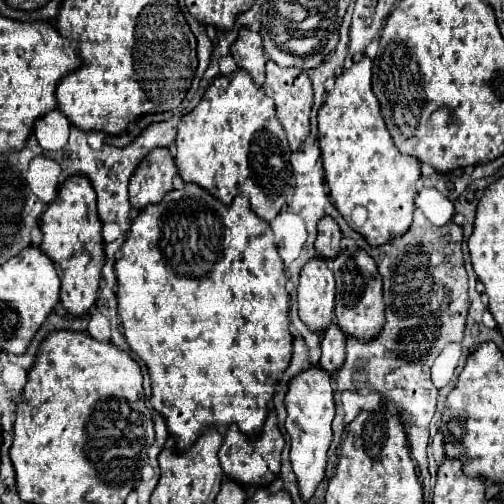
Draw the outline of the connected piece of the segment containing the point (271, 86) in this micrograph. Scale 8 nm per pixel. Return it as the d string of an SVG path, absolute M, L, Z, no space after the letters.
M266 62L266 80L264 80L264 86L262 90L274 100L276 104L276 116L278 120L282 122L284 130L286 130L286 136L288 136L288 142L290 142L290 148L292 150L298 150L300 144L306 140L306 136L310 134L310 122L308 122L308 116L310 116L310 108L314 104L312 100L312 84L310 84L310 78L304 70L296 70L296 68L280 68L278 64L274 62Z

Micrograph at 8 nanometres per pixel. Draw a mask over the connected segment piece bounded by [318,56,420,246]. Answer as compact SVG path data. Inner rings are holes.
M368 56L360 58L360 62L352 62L350 68L344 68L318 110L318 144L326 184L336 208L352 229L368 240L368 244L380 246L394 236L404 234L412 224L420 160L396 150L380 116L380 104L376 102L370 80L372 60ZM358 206L366 208L368 213L362 226L354 225L351 218L352 211Z

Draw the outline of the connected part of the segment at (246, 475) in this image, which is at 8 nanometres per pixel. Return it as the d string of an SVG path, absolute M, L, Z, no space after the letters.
M270 410L268 418L264 422L264 430L256 434L254 440L250 440L248 434L240 432L238 426L228 426L224 444L220 448L220 464L224 468L224 474L236 482L242 482L246 486L256 486L256 484L270 484L278 472L280 472L280 452L284 448L284 438L278 430L276 424L276 412Z

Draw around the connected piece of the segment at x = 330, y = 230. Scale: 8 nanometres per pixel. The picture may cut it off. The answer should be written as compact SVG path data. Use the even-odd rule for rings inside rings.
M324 216L318 222L318 238L316 238L316 252L322 258L334 258L340 252L340 238L342 232L334 218Z

